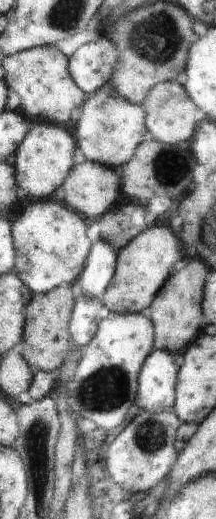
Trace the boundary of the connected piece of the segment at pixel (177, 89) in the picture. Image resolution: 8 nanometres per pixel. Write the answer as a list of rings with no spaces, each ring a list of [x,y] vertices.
[[[168,83],[164,105],[148,107],[148,127],[158,141],[180,145],[196,135],[198,107],[180,83]]]

